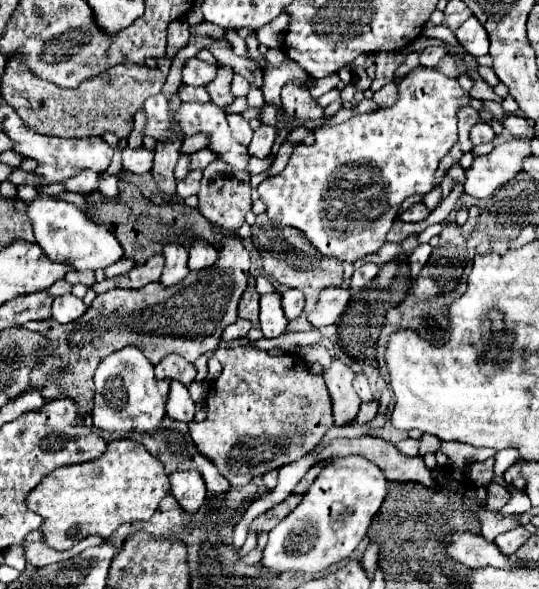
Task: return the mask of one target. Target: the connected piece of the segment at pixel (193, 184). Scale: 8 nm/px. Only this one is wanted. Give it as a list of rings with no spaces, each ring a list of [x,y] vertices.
[[[190,172],[182,182],[178,182],[178,196],[184,200],[188,196],[194,196],[198,194],[198,188],[200,188],[200,180],[202,180],[202,172]]]

